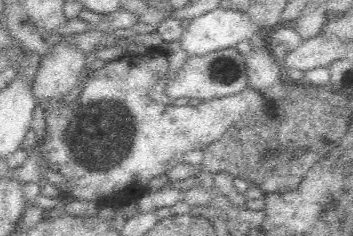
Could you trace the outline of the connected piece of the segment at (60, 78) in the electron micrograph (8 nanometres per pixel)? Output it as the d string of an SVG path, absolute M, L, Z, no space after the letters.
M60 41L52 44L41 63L32 83L36 100L61 98L73 88L83 83L85 58L89 55L78 50L70 42Z

